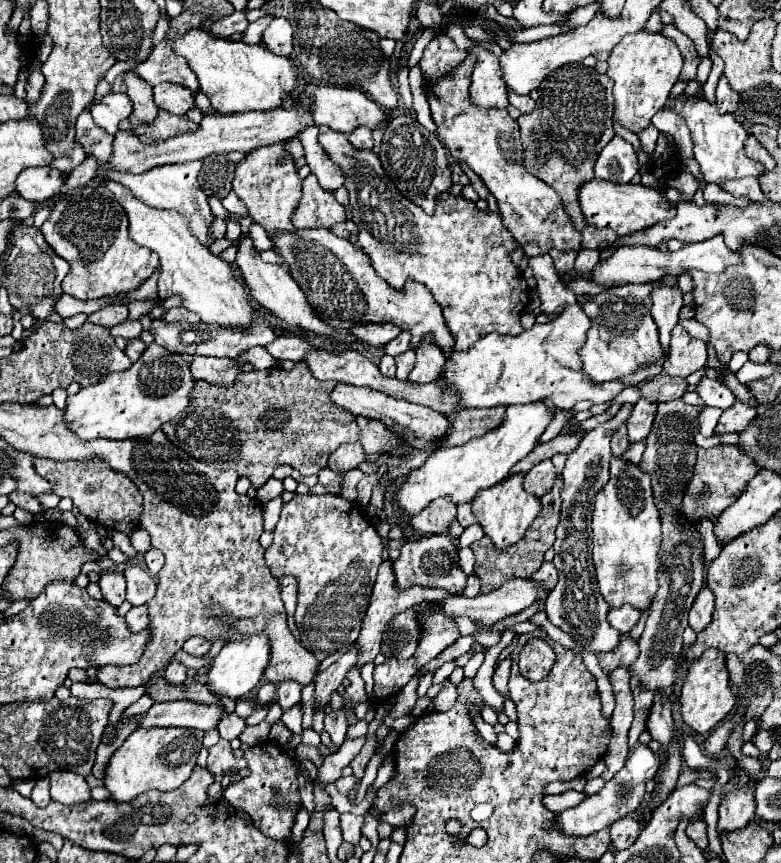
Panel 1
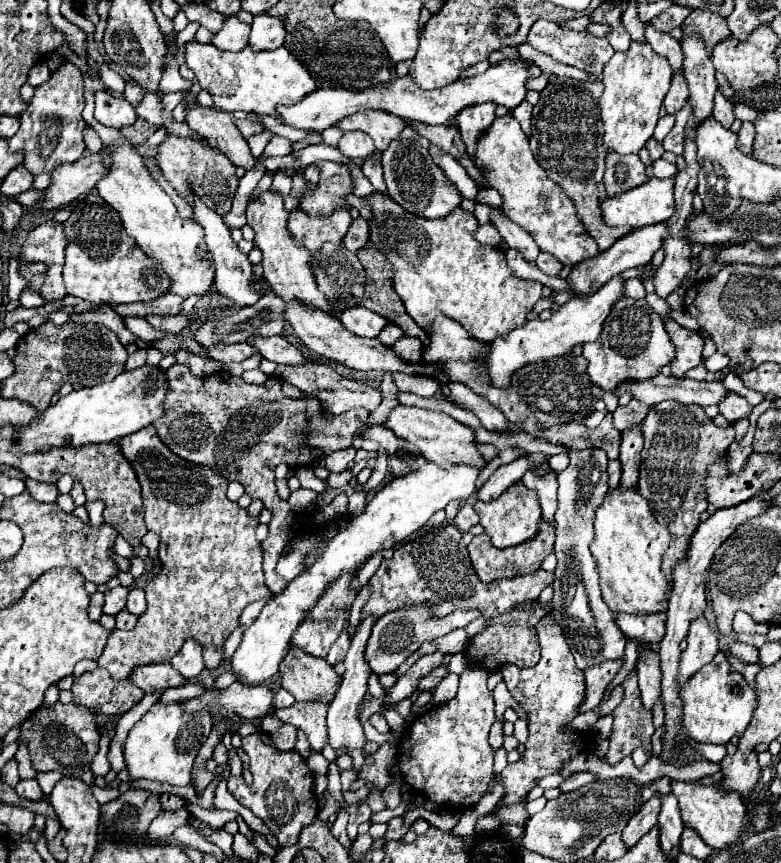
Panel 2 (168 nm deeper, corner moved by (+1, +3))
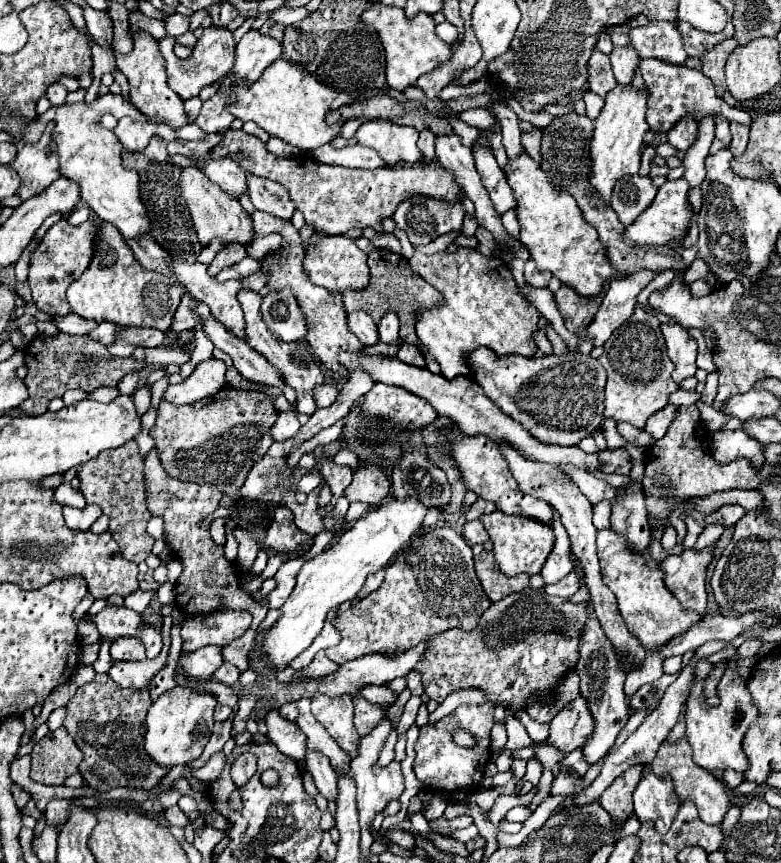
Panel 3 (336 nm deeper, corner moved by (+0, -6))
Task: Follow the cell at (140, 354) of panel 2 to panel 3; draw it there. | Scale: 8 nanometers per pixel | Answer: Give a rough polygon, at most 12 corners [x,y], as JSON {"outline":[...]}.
{"outline":[[132,371],[118,383],[122,395],[134,395],[138,371]]}

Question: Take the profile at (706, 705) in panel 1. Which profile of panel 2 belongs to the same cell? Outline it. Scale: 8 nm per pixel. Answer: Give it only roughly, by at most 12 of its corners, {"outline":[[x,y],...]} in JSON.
{"outline":[[717,652],[681,686],[695,742],[727,744],[757,708]]}

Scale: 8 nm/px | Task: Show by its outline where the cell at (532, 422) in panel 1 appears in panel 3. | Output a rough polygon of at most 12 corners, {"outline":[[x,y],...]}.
{"outline":[[388,501],[306,561],[266,633],[284,669],[416,537],[428,507]]}

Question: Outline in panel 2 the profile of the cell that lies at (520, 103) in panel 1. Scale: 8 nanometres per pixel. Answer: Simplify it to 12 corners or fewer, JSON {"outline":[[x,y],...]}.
{"outline":[[527,100],[511,110],[527,136],[531,134],[531,106]]}

